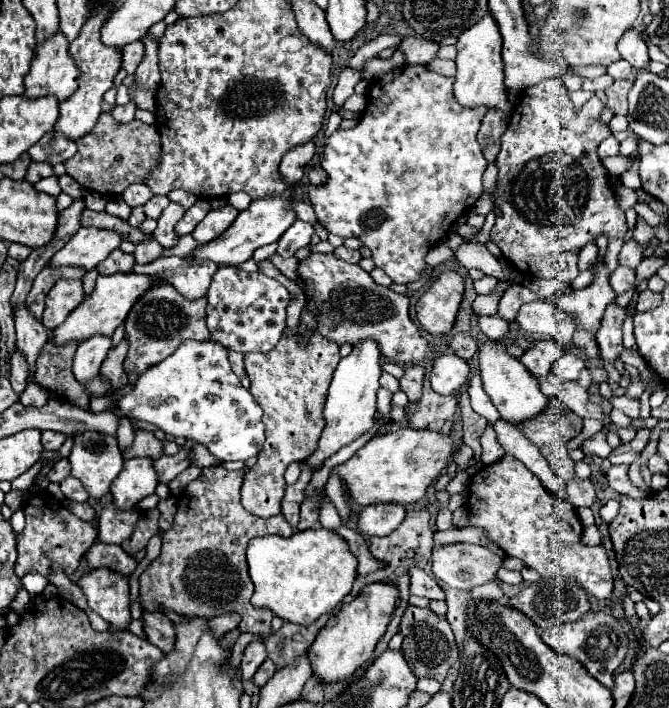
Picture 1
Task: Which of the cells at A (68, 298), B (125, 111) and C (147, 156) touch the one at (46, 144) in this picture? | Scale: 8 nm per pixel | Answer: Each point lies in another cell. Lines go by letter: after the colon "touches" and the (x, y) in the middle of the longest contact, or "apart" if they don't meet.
A: apart
B: apart
C: touches (74, 154)

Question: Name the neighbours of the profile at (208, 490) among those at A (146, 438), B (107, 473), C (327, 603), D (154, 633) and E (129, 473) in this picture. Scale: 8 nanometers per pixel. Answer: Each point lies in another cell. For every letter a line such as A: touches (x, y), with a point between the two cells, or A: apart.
A: apart
B: apart
C: touches (250, 576)
D: touches (150, 610)
E: apart

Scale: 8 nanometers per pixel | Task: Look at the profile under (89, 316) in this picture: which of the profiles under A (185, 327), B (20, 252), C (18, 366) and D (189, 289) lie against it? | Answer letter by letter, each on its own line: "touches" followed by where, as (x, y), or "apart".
A: touches (140, 298)
B: apart
C: apart
D: touches (149, 274)

